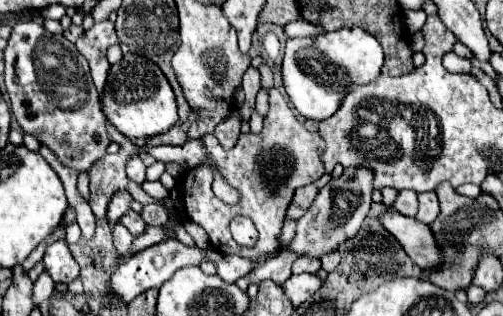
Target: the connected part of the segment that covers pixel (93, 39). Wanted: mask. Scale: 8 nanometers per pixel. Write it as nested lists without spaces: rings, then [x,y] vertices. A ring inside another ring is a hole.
[[[111,20],[95,22],[91,30],[87,30],[79,40],[75,42],[77,50],[87,58],[91,68],[91,78],[95,82],[95,88],[99,90],[99,96],[103,96],[103,86],[107,84],[107,48],[119,44],[119,38],[115,34],[115,24]]]

